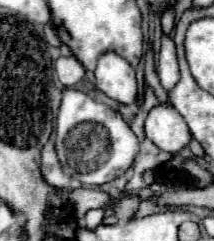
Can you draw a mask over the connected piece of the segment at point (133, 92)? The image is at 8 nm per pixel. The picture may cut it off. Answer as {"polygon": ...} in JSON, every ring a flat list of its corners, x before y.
{"polygon":[[111,50,99,56,95,68,95,86,121,104,131,104,137,98,137,80,133,66]]}

